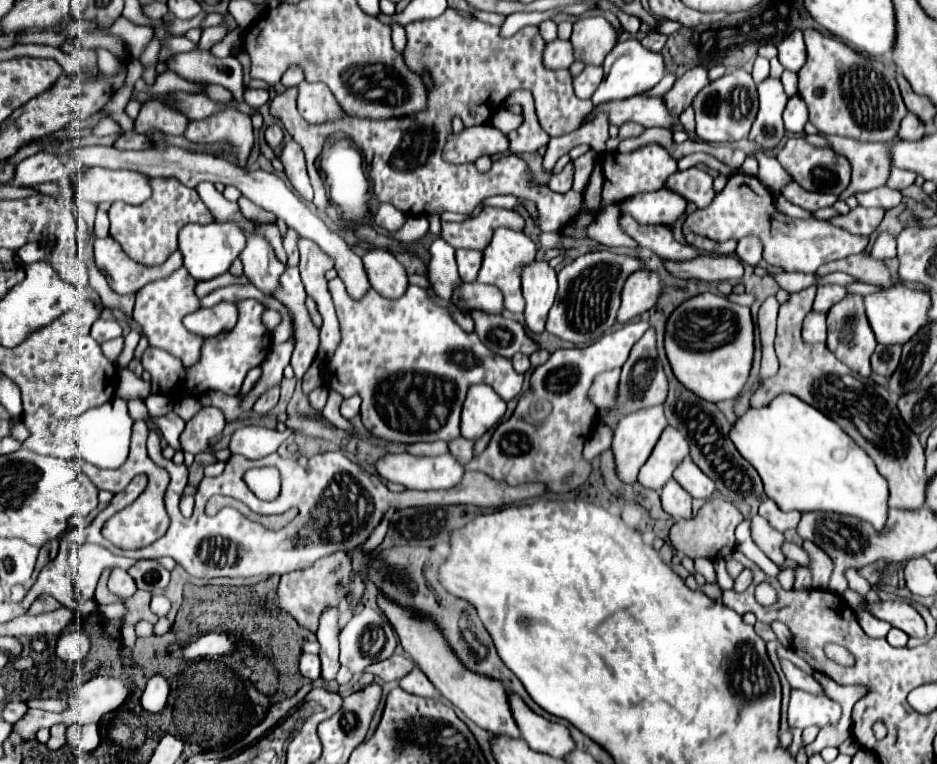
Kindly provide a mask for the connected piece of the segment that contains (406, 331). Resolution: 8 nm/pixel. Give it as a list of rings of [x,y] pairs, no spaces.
[[[334,278],[328,282],[328,290],[334,300],[342,340],[326,364],[324,384],[344,398],[354,394],[362,398],[362,422],[374,436],[402,444],[434,440],[448,442],[460,436],[460,410],[466,398],[466,390],[472,384],[490,384],[506,402],[520,394],[524,376],[514,372],[512,362],[508,358],[500,360],[500,356],[492,354],[476,334],[464,332],[454,320],[452,312],[446,306],[438,306],[426,288],[408,284],[404,296],[398,300],[388,300],[370,288],[362,300],[354,300],[346,292],[342,280]]]

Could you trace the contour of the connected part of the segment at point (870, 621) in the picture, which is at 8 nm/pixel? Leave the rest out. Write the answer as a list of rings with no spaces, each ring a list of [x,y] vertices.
[[[860,614],[860,616],[858,616],[858,622],[860,622],[862,630],[864,630],[868,636],[876,636],[876,638],[886,636],[886,634],[888,634],[888,630],[892,628],[890,624],[882,622],[882,620],[878,620],[878,618],[870,616],[870,614]]]

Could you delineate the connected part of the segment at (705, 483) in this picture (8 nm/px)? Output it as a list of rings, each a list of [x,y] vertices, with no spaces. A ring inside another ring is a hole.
[[[686,458],[674,472],[674,480],[680,482],[694,498],[702,498],[708,500],[716,488],[714,488],[714,480],[710,480],[710,476],[706,476],[690,458]]]

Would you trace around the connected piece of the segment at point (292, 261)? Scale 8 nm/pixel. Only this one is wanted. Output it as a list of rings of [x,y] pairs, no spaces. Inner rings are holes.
[[[288,228],[286,236],[284,236],[284,248],[288,252],[288,266],[296,266],[298,264],[298,256],[300,256],[298,254],[298,232]]]

